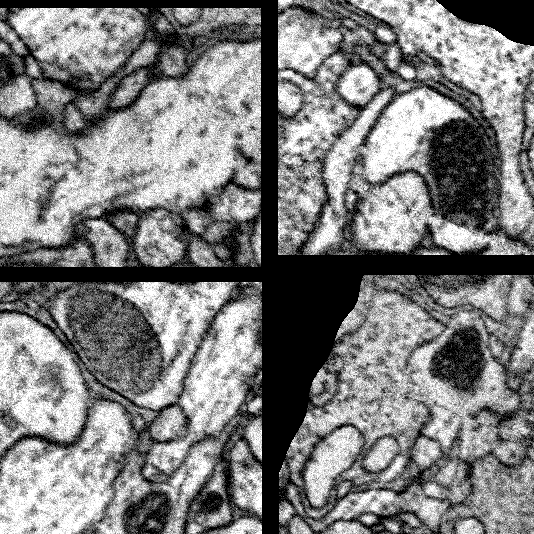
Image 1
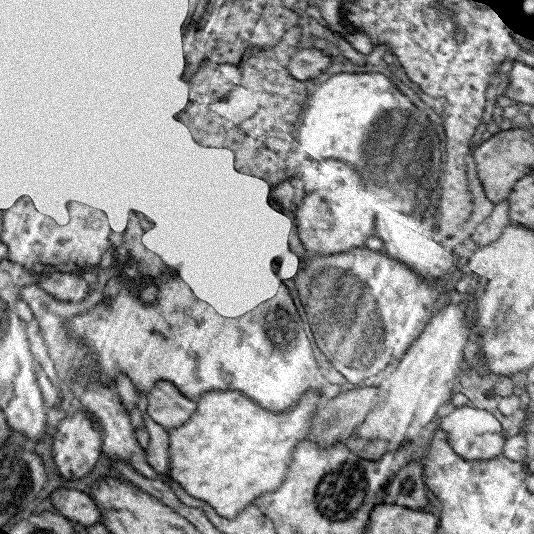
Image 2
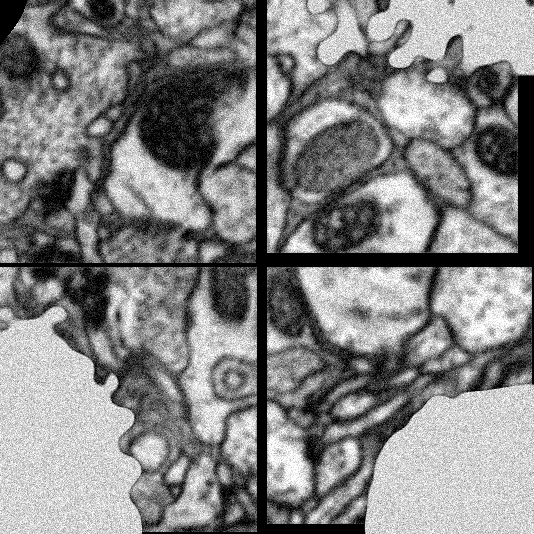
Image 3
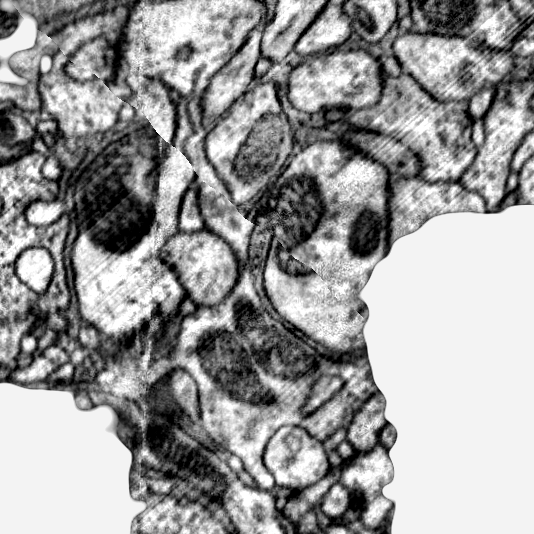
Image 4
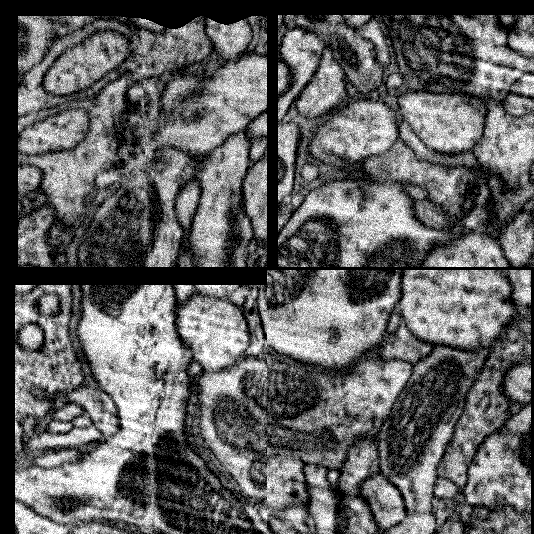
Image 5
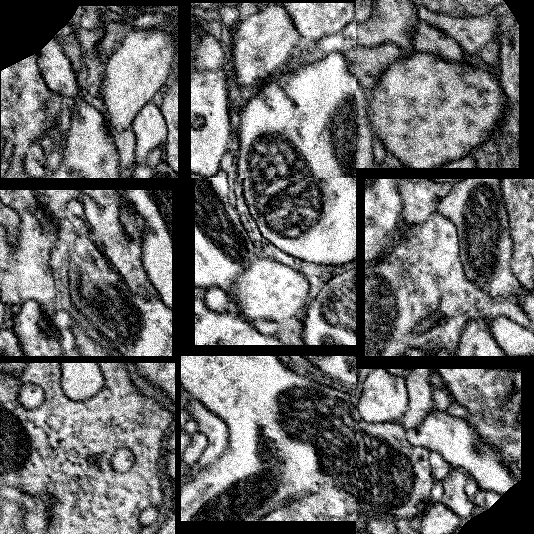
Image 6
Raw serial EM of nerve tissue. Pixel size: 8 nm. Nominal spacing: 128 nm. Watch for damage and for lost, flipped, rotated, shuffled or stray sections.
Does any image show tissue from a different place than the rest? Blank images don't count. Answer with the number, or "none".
none

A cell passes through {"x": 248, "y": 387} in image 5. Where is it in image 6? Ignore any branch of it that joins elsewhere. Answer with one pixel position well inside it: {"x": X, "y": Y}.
{"x": 417, "y": 295}

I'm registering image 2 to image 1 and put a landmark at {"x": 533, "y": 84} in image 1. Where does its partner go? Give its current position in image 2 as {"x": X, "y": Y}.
{"x": 495, "y": 85}

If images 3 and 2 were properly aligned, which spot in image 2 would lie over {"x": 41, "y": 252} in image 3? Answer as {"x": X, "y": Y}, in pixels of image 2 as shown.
{"x": 274, "y": 3}

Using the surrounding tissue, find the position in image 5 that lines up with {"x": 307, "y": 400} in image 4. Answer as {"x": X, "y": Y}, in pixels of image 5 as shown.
{"x": 295, "y": 429}

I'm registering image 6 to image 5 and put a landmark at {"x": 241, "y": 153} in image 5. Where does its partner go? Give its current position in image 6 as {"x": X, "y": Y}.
{"x": 150, "y": 152}

